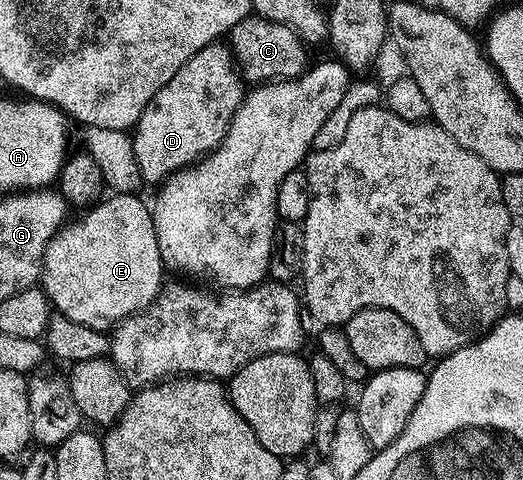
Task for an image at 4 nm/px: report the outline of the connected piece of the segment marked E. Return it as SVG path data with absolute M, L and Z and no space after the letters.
M118 193L98 200L88 210L85 221L68 224L53 237L43 257L40 288L49 297L49 304L67 319L75 319L83 327L112 330L129 317L148 308L163 288L163 266L156 243L153 210L140 201L138 194Z

